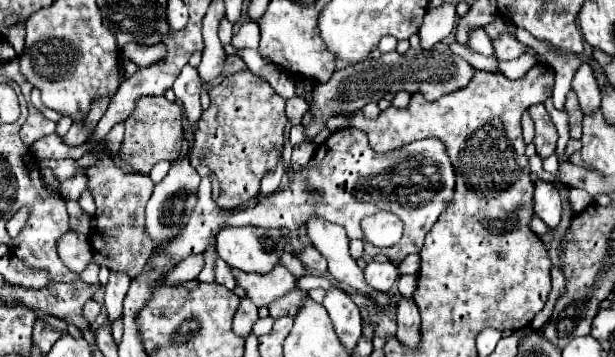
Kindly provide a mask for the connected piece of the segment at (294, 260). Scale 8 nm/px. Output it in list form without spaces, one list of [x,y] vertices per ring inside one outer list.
[[[284,251],[284,253],[282,253],[279,263],[284,265],[294,277],[302,277],[302,275],[304,275],[304,265],[302,265],[300,259],[298,259],[294,253],[290,253],[290,251]]]

